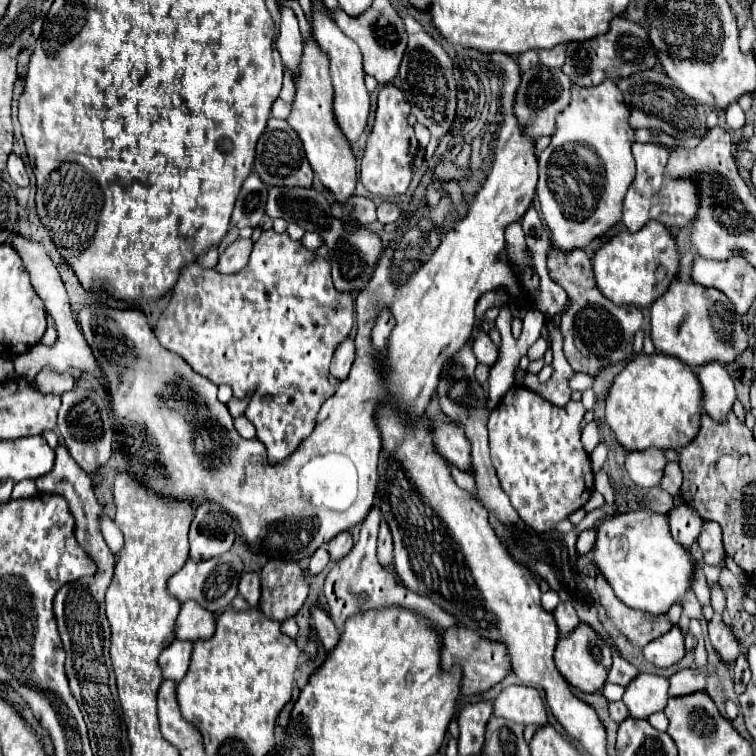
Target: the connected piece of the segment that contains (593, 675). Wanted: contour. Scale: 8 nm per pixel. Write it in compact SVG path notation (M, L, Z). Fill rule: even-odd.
M580 622L570 634L566 634L558 640L556 668L568 680L568 684L576 686L578 690L582 690L582 692L600 690L606 682L606 674L608 674L610 666L612 666L612 650L610 650L608 642L596 630L588 628L588 624Z

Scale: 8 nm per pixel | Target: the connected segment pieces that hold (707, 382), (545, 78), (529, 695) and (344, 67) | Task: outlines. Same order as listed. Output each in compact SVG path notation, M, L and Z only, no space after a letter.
M710 362L694 368L702 386L702 408L716 422L726 418L726 412L736 400L736 390L730 374L720 362Z
M536 66L534 70L522 72L520 76L520 86L516 90L516 100L514 100L514 116L520 122L520 128L524 136L536 140L540 136L552 136L556 128L556 114L564 110L570 102L570 78L562 74L560 68L546 68L546 66Z
M530 686L504 688L494 700L494 716L502 716L518 724L546 724L542 696Z
M316 14L314 26L316 26L314 28L316 30L316 42L330 56L330 76L332 76L332 86L334 86L334 120L336 120L336 126L346 136L346 140L350 140L350 144L356 144L360 140L360 136L366 132L368 114L370 114L370 92L364 84L362 54L360 54L358 46L352 44L352 40L348 36L344 36L342 30L336 28L336 24L328 16Z

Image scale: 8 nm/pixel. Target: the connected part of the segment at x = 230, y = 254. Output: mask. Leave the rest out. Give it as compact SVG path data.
M236 240L234 244L230 244L230 246L224 250L224 254L220 256L216 270L222 272L222 274L242 270L242 264L248 262L248 256L250 256L250 252L252 252L252 246L254 246L252 240Z

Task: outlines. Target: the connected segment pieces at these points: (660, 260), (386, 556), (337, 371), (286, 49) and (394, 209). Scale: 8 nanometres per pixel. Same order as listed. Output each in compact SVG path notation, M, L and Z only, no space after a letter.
M648 222L638 232L620 232L604 242L592 256L592 272L600 292L618 306L650 306L678 272L678 250L670 230L660 222Z
M382 520L380 522L380 534L378 534L378 562L382 566L388 566L392 562L392 552L394 552L392 534L390 534L388 524Z
M348 336L348 338L344 338L344 340L338 344L338 348L336 348L334 356L332 356L330 374L332 374L334 378L344 380L344 378L348 376L348 372L350 372L352 362L354 362L354 344L352 344L352 336Z
M280 8L280 34L276 46L282 56L282 64L290 68L292 74L296 74L302 56L302 34L298 28L296 14L290 8Z
M384 200L384 202L378 206L376 216L378 216L378 222L382 222L382 224L392 224L392 222L398 220L398 216L400 216L400 208L398 208L394 202Z

